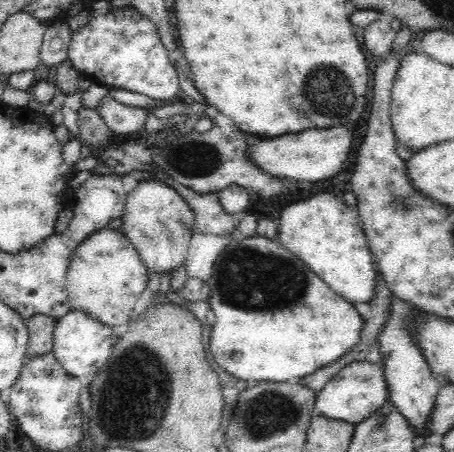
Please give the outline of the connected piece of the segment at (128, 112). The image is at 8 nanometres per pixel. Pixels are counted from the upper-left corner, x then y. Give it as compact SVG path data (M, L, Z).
M109 94L97 106L97 111L116 134L128 134L142 129L148 118L149 109L118 103Z

